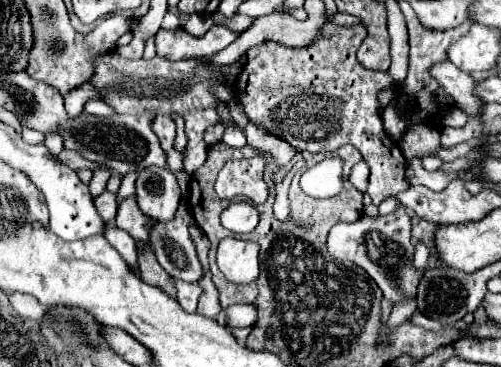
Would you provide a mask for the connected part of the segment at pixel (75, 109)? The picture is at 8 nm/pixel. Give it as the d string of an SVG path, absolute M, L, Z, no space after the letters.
M83 84L71 92L67 92L63 96L64 107L69 116L79 116L83 112L83 104L87 102L87 98L101 98L99 92L91 86L91 84Z

